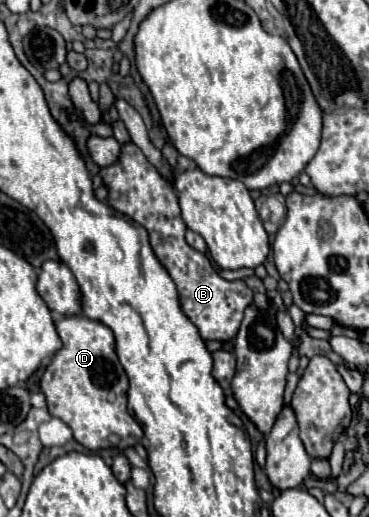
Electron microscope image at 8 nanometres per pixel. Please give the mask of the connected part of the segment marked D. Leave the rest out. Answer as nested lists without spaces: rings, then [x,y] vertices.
[[[80,315],[58,319],[56,331],[64,345],[40,379],[40,391],[46,395],[50,415],[60,417],[72,429],[74,439],[90,451],[136,445],[144,433],[126,409],[128,379],[114,351],[112,331],[100,321]]]

